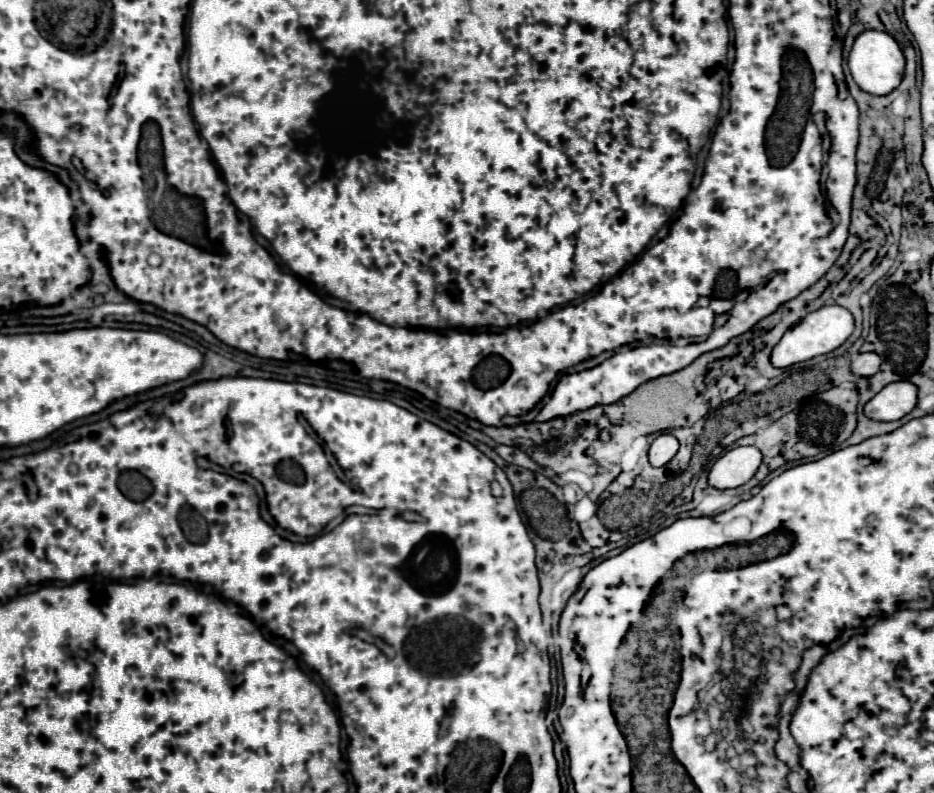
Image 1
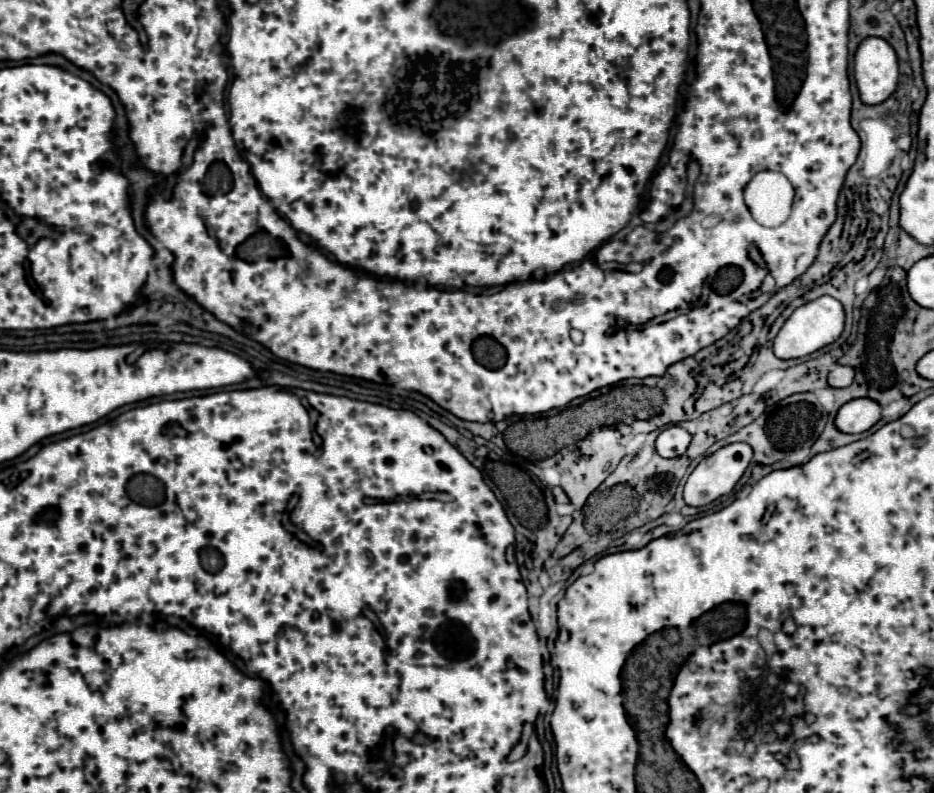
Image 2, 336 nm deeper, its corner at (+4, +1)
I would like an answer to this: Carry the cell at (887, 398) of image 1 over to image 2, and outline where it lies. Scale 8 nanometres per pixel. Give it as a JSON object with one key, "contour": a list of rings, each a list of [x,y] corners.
{"contour":[[[852,399],[844,403],[834,419],[834,425],[842,433],[864,433],[880,419],[880,405],[872,399]]]}

